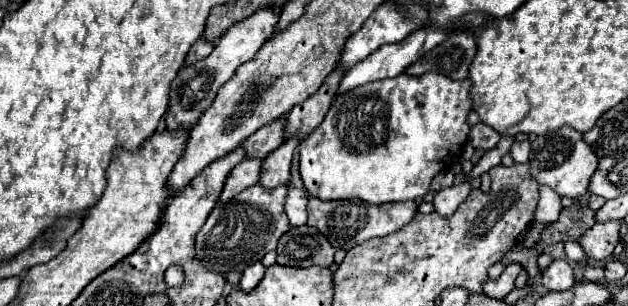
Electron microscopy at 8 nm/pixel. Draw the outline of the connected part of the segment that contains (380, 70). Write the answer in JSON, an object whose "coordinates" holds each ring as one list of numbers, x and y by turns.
{"coordinates":[[423,27,423,29,417,29,415,33,411,33,411,37,405,37,403,41,399,41,399,43,379,47,379,53,371,53,371,57,363,59,359,65,355,65,355,69,351,69,351,71,345,73,345,77,341,79,341,85,339,85,339,89,337,89,337,95,339,95,339,93,347,93,347,91,355,89,357,85,365,85,365,83,369,83,369,81,379,81,379,79,387,79,387,77,397,77,397,75,401,75,407,65,415,63,423,53,427,53,429,49,433,49,435,45,439,45,445,37,447,37,447,33,441,31,441,29]]}

